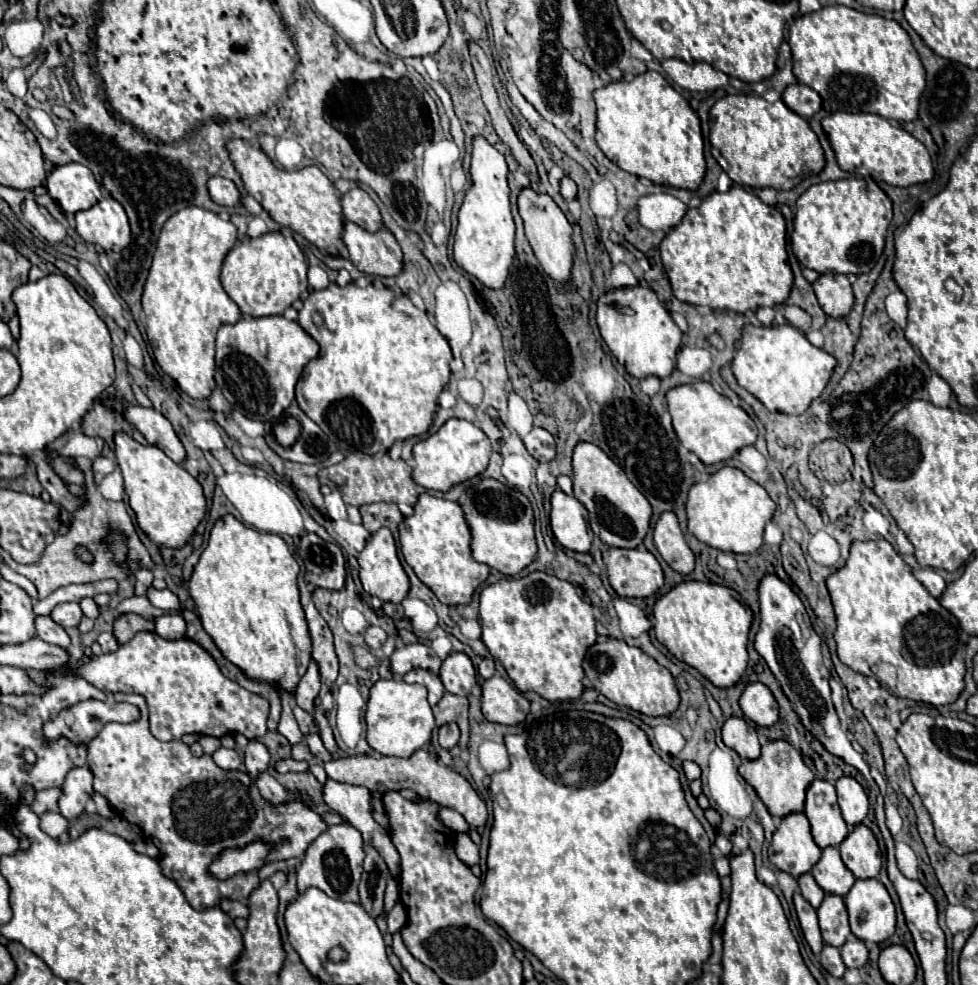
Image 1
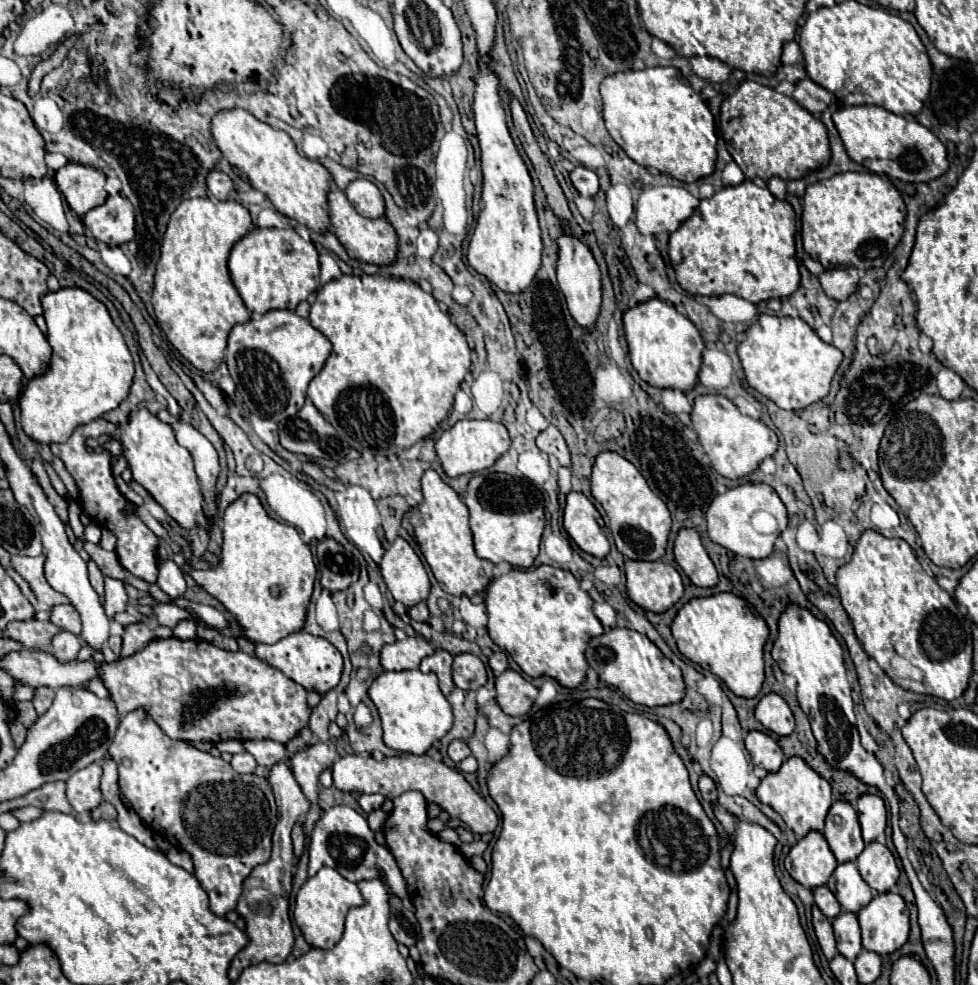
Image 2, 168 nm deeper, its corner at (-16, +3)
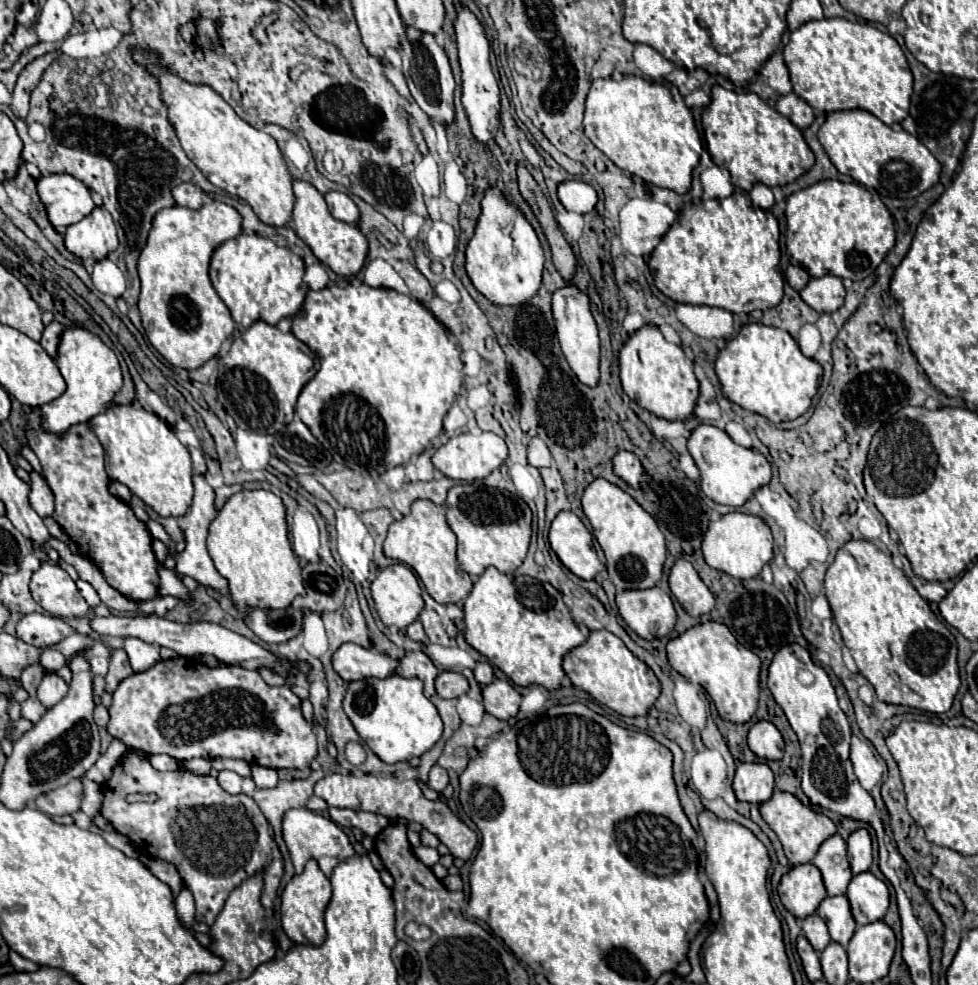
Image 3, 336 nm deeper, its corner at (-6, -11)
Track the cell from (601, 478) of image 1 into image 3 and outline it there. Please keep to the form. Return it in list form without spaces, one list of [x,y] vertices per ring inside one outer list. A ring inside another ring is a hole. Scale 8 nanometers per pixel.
[[[594,480],[584,490],[584,514],[594,528],[594,536],[606,554],[606,568],[612,584],[622,590],[646,590],[660,582],[666,560],[664,536],[654,518],[624,490],[608,480]]]

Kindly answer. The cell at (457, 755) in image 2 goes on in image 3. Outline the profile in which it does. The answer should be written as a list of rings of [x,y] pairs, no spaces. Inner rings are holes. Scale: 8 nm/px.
[[[434,766],[434,768],[430,770],[428,786],[430,786],[432,790],[436,790],[436,792],[442,792],[442,790],[446,788],[446,784],[448,784],[448,776],[446,776],[446,770],[444,770],[444,768],[438,768],[438,766]]]

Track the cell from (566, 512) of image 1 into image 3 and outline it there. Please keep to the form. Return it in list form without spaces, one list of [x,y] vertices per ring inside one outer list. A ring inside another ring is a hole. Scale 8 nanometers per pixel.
[[[560,512],[552,520],[548,542],[560,562],[578,578],[592,580],[604,570],[604,564],[594,550],[592,534],[574,512]]]

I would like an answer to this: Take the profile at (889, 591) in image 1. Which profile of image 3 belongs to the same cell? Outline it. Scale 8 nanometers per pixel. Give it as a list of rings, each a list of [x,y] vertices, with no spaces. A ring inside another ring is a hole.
[[[868,540],[846,542],[830,568],[826,570],[826,598],[830,602],[834,622],[840,628],[842,640],[850,650],[858,672],[874,686],[878,700],[942,714],[952,706],[952,700],[960,688],[958,664],[956,664],[956,640],[950,630],[934,616],[928,602],[908,582],[904,572],[892,564],[892,558],[878,550]]]

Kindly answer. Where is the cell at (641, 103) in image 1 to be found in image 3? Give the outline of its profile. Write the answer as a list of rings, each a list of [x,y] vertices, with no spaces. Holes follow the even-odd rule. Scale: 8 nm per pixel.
[[[624,76],[620,82],[598,78],[586,96],[582,122],[584,134],[618,168],[640,176],[658,188],[686,194],[692,182],[692,170],[700,158],[700,136],[692,112],[680,92],[668,82],[642,76]]]

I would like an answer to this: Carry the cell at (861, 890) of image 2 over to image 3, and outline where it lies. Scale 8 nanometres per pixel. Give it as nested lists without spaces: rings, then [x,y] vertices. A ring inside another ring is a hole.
[[[826,896],[818,906],[818,916],[826,922],[830,930],[830,938],[842,946],[846,946],[856,930],[854,918],[850,916],[850,904],[846,896]]]

